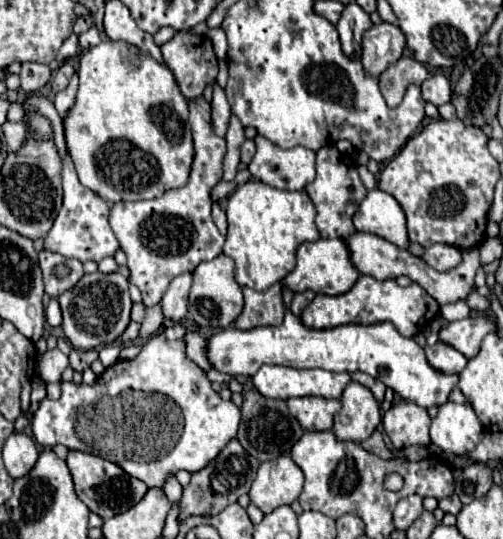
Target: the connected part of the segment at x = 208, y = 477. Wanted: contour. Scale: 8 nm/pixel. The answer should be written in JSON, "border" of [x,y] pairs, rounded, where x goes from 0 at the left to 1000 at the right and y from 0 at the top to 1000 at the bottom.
{"border":[[[459,816],[427,853],[419,853],[404,872],[388,876],[376,902],[364,909],[360,920],[360,957],[356,965],[372,961],[372,954],[404,954],[404,957],[427,957],[435,954],[435,946],[443,946],[447,939],[455,939],[459,931],[471,931],[471,924],[479,917],[491,917],[507,883],[511,883],[511,868],[515,868],[515,853],[495,846],[483,827],[475,824],[475,816]]]}

